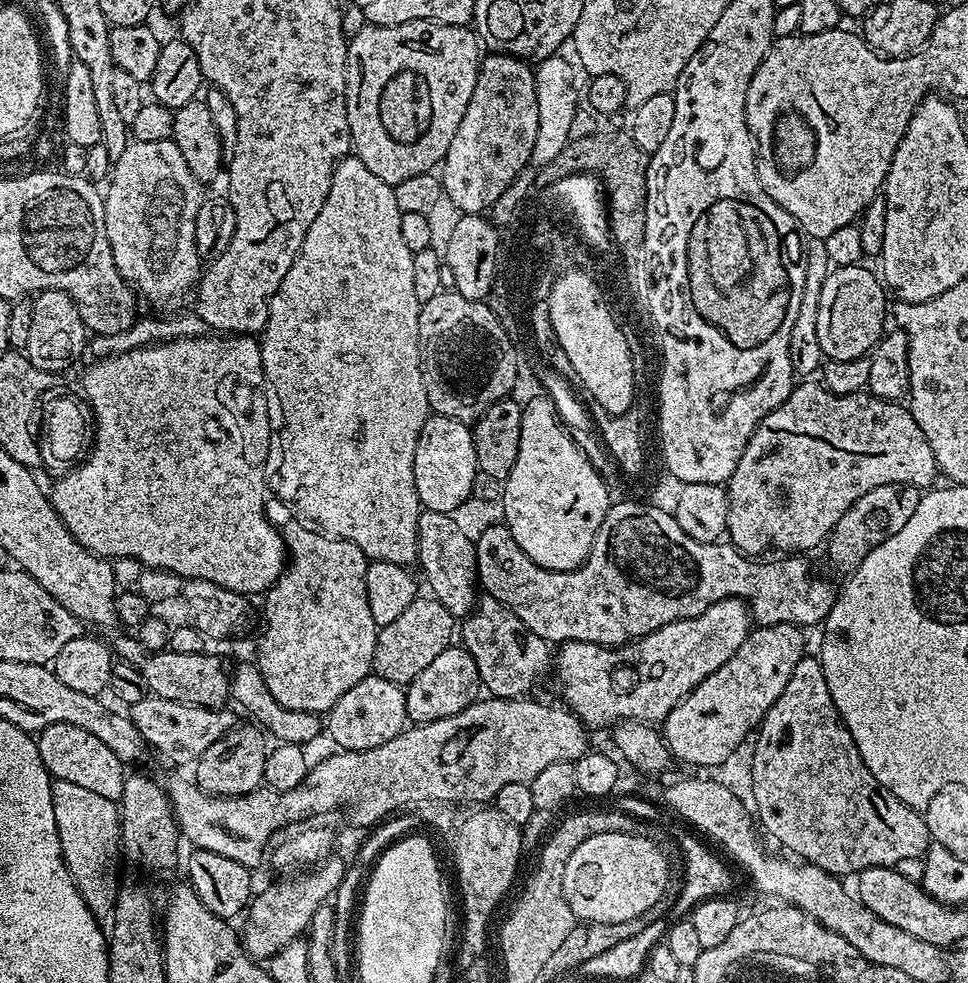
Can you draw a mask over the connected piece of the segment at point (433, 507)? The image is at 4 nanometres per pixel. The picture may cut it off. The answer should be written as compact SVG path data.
M429 415L414 450L414 486L418 490L421 505L430 511L452 513L470 497L471 483L477 469L473 429L462 420Z

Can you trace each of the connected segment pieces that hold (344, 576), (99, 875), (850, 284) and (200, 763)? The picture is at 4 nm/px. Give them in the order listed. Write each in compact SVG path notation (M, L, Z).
M299 523L283 525L282 528L282 535L287 553L290 555L290 561L287 563L285 571L263 597L263 600L265 599L264 637L260 640L258 667L262 678L266 682L266 690L270 690L270 694L274 694L274 698L278 698L278 702L282 702L282 706L286 706L290 710L327 714L334 706L334 702L338 702L338 698L342 698L342 694L346 694L346 690L350 690L350 686L358 686L358 682L362 682L372 672L372 659L374 658L374 646L376 645L378 629L374 618L370 615L370 602L366 602L366 570L370 561L362 550L358 550L358 546L354 546L354 542L343 540L337 536L330 536L326 532L321 532L315 527L309 526L307 523Z
M53 780L52 782L52 801L54 802L54 822L58 822L58 838L62 842L64 865L70 870L76 883L76 889L82 894L90 911L97 918L107 917L116 906L118 891L116 860L112 857L112 851L115 848L117 851L118 845L121 843L120 809L117 801L102 798L102 794L93 794L82 786L74 786L74 782L62 782L61 780Z
M863 263L833 267L822 286L822 298L818 302L818 342L828 360L849 360L869 355L886 331L884 319L887 316L889 319L890 304L888 308L888 300L884 297L885 285L877 273L875 276L870 269L864 267Z
M241 723L218 738L218 742L214 742L214 746L210 746L195 761L194 783L211 796L245 796L263 785L269 747L265 733L255 723Z

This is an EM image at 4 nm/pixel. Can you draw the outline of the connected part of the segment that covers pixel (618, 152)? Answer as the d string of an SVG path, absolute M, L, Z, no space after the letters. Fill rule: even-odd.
M596 132L593 136L573 135L558 158L540 174L540 181L556 180L556 177L574 171L598 171L608 182L609 191L614 196L614 224L624 228L624 248L628 262L638 262L638 250L643 249L646 238L646 182L648 181L649 153L638 150L634 138L624 132Z

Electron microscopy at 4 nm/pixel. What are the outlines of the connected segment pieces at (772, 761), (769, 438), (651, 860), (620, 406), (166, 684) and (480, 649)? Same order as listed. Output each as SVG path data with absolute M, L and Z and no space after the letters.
M805 654L794 666L790 674L790 682L786 682L786 690L778 694L774 706L764 715L764 719L758 725L758 731L755 733L756 749L752 752L752 800L755 815L758 817L758 824L765 833L769 832L778 843L784 848L789 848L793 857L799 858L803 863L813 864L822 870L829 872L831 876L837 878L848 878L853 874L864 872L867 868L896 868L904 866L907 860L919 861L925 855L930 845L930 837L927 830L927 824L923 815L917 809L906 806L890 790L886 790L870 774L866 762L862 762L862 754L858 754L858 746L850 734L850 730L844 725L844 719L840 717L840 712L834 706L830 698L830 686L826 686L826 674L822 674L822 666L815 655Z
M812 382L797 383L789 396L777 408L770 410L770 414L766 414L766 418L754 430L750 442L746 442L746 446L742 450L742 458L738 458L738 466L734 466L734 474L726 485L729 504L726 536L749 558L759 557L756 555L766 551L771 544L776 548L781 548L781 553L784 554L804 554L807 553L807 548L816 548L819 544L821 547L827 541L828 535L832 533L832 527L838 522L838 518L842 518L842 514L846 514L846 510L850 510L850 506L854 506L854 502L858 502L858 498L862 498L862 494L870 494L870 490L874 490L874 486L915 484L921 490L928 490L937 483L938 469L934 450L930 450L930 442L926 442L926 434L922 434L918 422L914 422L911 411L905 405L903 408L903 403L883 400L882 397L874 396L867 390L839 396L828 391L823 383L808 383Z
M607 832L594 838L586 838L574 854L570 854L570 862L566 862L564 875L564 893L566 902L574 909L578 919L591 921L626 922L626 918L638 918L662 895L668 878L669 861L644 834L631 832Z
M576 274L580 276L560 276L552 284L552 289L546 293L548 309L550 310L550 322L554 322L554 334L558 334L558 342L562 346L562 350L566 350L566 358L570 358L570 366L574 366L574 370L578 370L578 378L582 388L585 388L591 399L596 400L607 410L612 416L623 417L624 413L633 407L632 399L636 396L636 364L632 361L632 348L628 345L628 340L624 337L622 329L616 325L616 320L612 317L612 308L604 301L604 296L600 293L600 288L596 285L597 281L588 274Z
M135 635L120 636L114 643L114 652L123 663L134 664L146 678L146 686L153 696L170 698L174 702L193 704L203 708L222 708L230 700L230 672L216 656L208 656L207 651L198 654L178 654L171 650L145 653Z
M487 594L481 595L475 608L463 617L458 628L458 636L462 639L462 647L474 658L474 666L478 666L480 683L488 688L493 697L502 700L524 698L544 675L549 675L554 664L554 652L549 641L544 640L534 630L530 630L498 598Z

